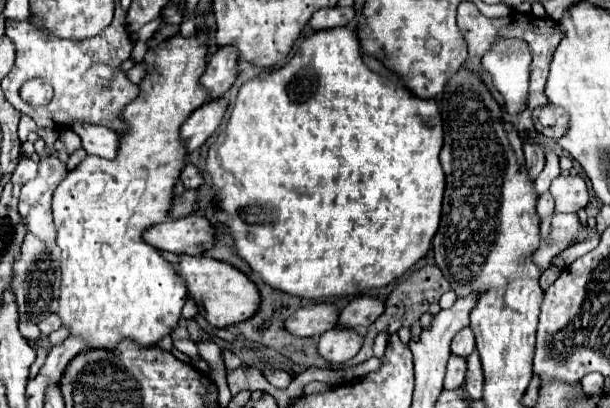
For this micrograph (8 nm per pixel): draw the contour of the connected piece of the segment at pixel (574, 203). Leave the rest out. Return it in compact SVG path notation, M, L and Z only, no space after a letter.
M575 175L575 179L557 177L551 183L551 195L555 199L555 213L577 213L589 203L587 185L581 175Z

